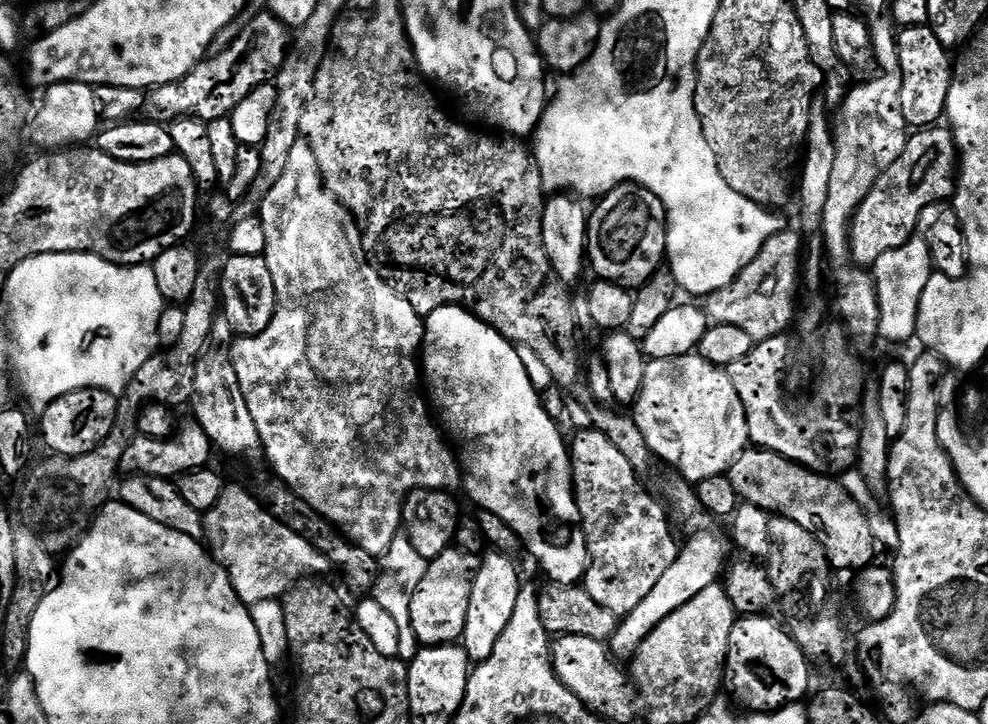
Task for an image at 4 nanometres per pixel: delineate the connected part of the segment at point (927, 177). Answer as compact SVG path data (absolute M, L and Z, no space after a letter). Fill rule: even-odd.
M933 126L913 131L908 137L902 154L898 154L898 162L890 166L887 172L883 172L878 182L866 194L862 206L852 219L850 239L852 242L852 259L861 266L874 266L886 250L898 250L907 240L917 235L920 215L926 206L947 201L956 191L956 179L958 176L958 153L956 151L956 139L951 131L944 126Z

